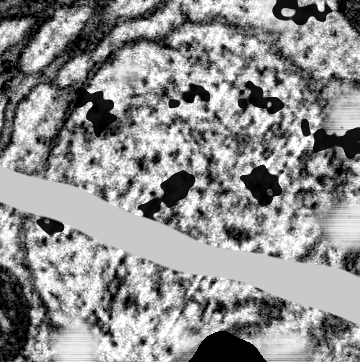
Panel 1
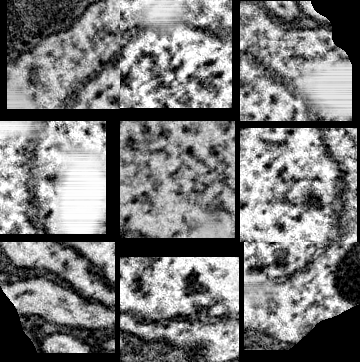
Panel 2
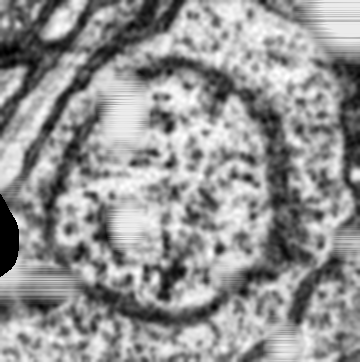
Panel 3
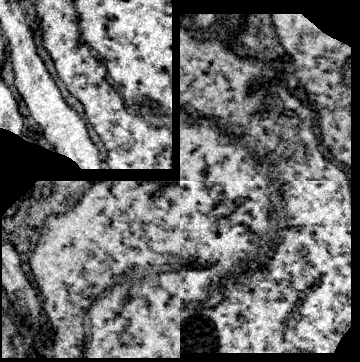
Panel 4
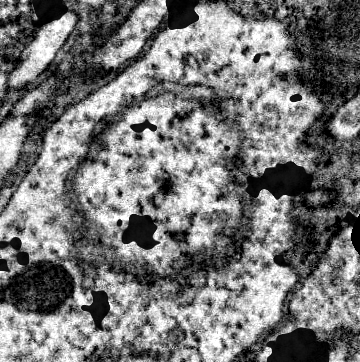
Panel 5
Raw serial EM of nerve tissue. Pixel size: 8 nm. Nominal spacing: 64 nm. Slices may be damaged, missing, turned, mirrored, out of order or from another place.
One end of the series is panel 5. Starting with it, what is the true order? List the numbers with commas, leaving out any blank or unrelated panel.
5, 4, 3, 2, 1

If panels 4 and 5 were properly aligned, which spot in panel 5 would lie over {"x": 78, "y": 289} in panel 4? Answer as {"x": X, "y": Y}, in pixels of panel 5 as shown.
{"x": 188, "y": 57}

